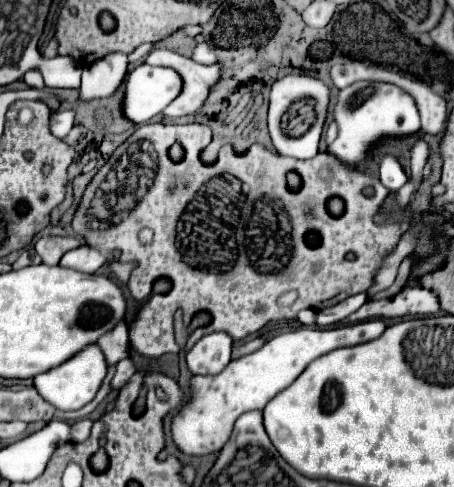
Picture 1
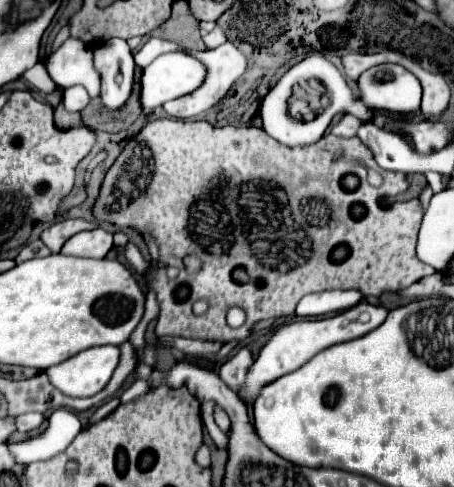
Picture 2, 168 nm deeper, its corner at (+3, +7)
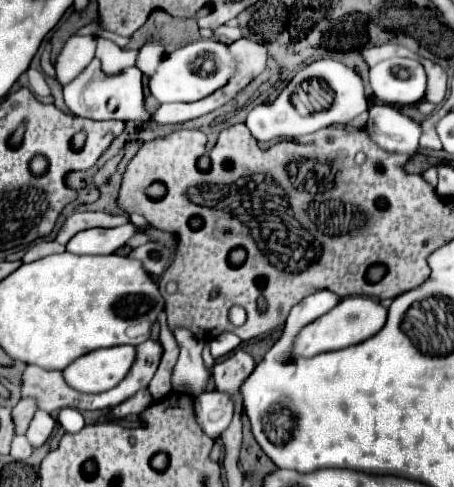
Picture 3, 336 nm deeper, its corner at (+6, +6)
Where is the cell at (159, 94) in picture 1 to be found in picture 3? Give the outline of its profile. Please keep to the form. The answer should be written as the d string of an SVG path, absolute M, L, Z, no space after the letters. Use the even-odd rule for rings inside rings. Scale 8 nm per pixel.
M198 40L186 44L162 58L158 70L150 76L150 94L160 102L196 102L214 90L222 88L234 70L234 62L228 54L228 46L216 40Z

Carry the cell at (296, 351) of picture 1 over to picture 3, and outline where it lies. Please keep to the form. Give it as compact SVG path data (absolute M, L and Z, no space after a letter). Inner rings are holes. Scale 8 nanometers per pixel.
M348 296L342 298L338 306L334 306L328 314L320 316L312 324L304 326L300 334L294 338L292 344L292 356L294 358L310 358L320 352L330 352L330 350L340 350L352 344L360 344L374 336L386 322L386 308L376 300L368 296Z

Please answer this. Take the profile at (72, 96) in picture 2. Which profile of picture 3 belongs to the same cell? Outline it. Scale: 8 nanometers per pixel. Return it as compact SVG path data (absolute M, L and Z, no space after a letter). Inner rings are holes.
M94 58L90 66L70 84L64 86L64 102L72 114L90 118L90 120L146 120L144 110L144 90L142 90L142 72L138 68L126 68L114 76L108 76L100 70L100 60Z

